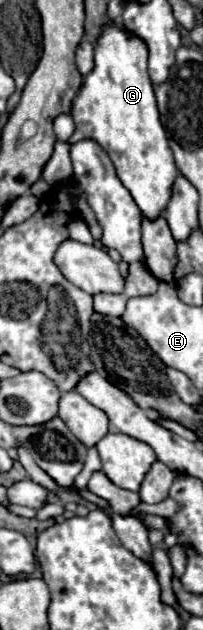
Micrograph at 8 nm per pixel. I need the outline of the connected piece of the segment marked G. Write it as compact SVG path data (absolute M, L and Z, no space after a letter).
M105 26L103 34L97 40L97 48L95 48L95 68L83 78L83 86L71 106L71 116L73 116L77 128L75 128L73 136L67 140L67 144L75 144L85 138L95 140L109 154L119 180L129 190L129 194L133 196L133 200L139 206L139 210L143 212L143 216L149 220L163 216L163 212L171 200L173 182L175 182L179 170L175 168L175 160L171 156L167 134L159 120L153 84L147 74L147 48L139 38L131 36L125 28Z

